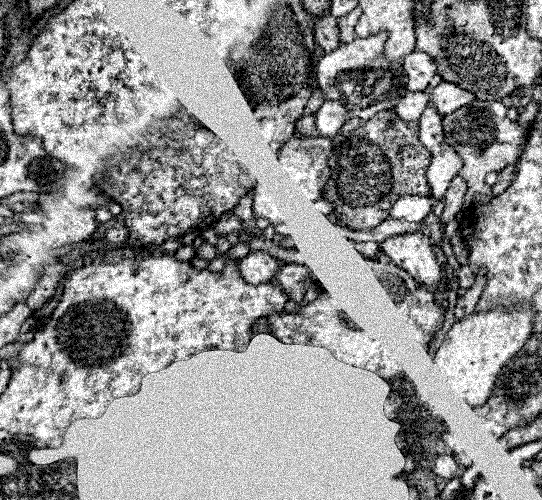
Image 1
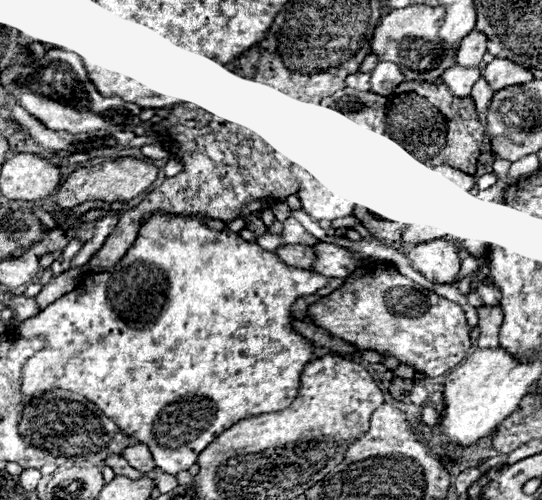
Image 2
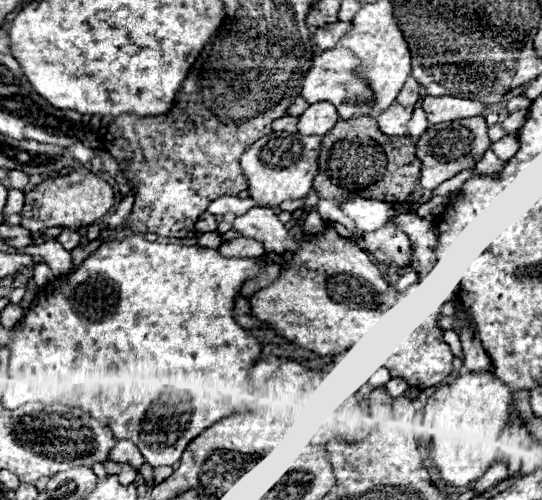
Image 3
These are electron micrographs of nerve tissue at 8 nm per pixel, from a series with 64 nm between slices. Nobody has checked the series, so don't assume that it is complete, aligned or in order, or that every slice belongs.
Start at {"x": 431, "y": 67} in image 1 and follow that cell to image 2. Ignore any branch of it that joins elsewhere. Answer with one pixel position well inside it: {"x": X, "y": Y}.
{"x": 471, "y": 53}

